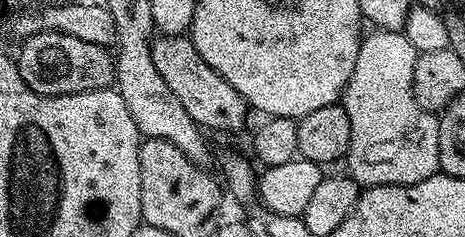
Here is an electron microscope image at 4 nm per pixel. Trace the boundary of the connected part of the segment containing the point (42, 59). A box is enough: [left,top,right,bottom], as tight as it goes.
[17,33,115,97]

